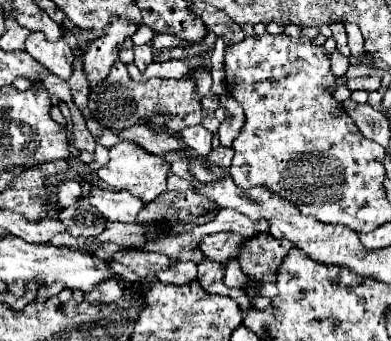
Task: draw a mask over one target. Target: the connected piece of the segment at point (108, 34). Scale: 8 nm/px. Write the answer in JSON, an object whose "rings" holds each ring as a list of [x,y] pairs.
{"rings":[[[114,19],[110,25],[104,27],[102,35],[96,37],[86,47],[84,73],[94,75],[94,79],[90,81],[90,89],[94,89],[94,85],[100,85],[100,81],[106,79],[112,65],[118,61],[118,51],[120,51],[118,45],[122,45],[122,41],[126,37],[130,37],[136,29],[138,29],[138,25],[134,25],[126,19]]]}

